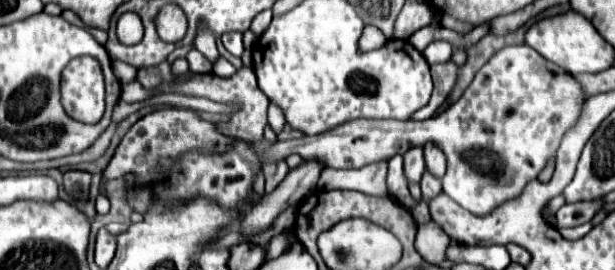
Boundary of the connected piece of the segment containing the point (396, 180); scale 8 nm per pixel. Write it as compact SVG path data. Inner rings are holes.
M395 155L389 159L389 175L387 175L387 191L389 195L403 207L413 209L417 203L411 197L409 189L407 189L407 179L403 173L403 157Z

